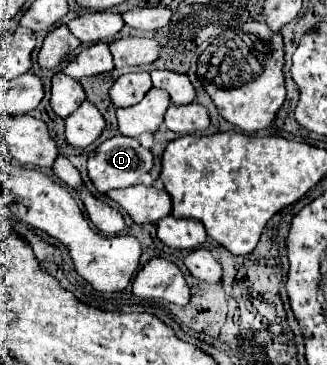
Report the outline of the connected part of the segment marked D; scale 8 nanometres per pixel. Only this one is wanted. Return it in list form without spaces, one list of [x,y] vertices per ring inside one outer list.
[[[117,134],[109,140],[105,140],[91,156],[89,156],[89,164],[87,164],[87,170],[89,170],[89,178],[91,182],[95,184],[95,188],[105,194],[107,190],[113,190],[113,188],[127,188],[127,186],[133,186],[139,182],[139,178],[143,174],[147,174],[149,170],[153,168],[153,154],[149,150],[145,150],[139,140],[133,140],[129,136],[123,136],[123,134]]]

